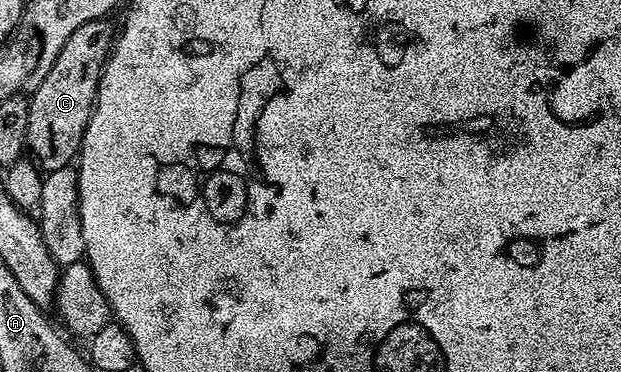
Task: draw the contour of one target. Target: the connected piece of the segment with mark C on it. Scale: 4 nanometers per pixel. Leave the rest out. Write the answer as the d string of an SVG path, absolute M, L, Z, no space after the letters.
M102 19L81 25L62 46L53 68L49 69L45 80L28 100L26 148L44 172L68 167L78 156L80 141L88 127L99 91L100 77L117 34L116 28L111 28L107 22Z

